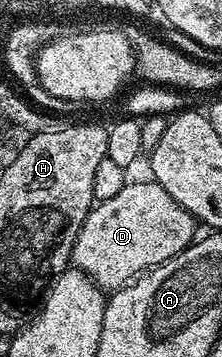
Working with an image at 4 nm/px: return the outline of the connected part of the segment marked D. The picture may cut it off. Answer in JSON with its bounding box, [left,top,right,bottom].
[72,180,198,292]

